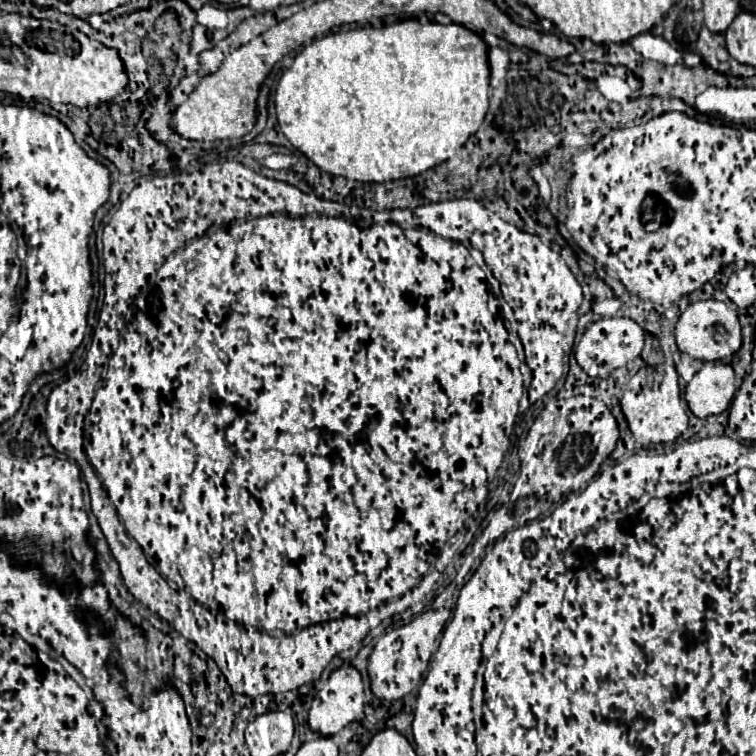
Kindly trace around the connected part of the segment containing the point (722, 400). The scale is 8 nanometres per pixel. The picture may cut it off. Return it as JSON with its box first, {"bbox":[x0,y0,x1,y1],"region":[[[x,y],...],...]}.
{"bbox":[685,361,735,419],"region":[[[709,361],[699,373],[687,383],[685,399],[695,417],[705,419],[727,409],[735,395],[735,373],[733,367],[721,361]]]}

